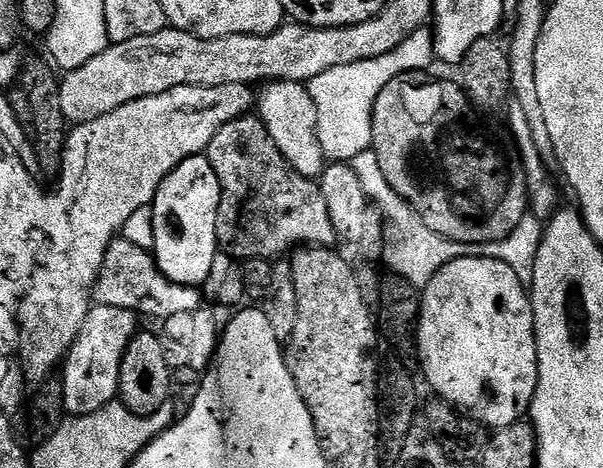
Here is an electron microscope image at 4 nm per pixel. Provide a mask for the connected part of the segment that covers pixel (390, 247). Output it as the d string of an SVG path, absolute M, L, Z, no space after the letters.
M372 149L356 155L349 162L355 170L356 177L362 183L363 194L368 200L366 229L362 240L362 247L371 256L382 258L381 261L390 271L407 281L413 288L423 290L431 278L443 266L457 261L459 258L495 258L506 262L515 272L519 282L529 288L534 282L535 258L538 256L539 246L544 232L543 222L528 212L522 222L499 243L457 243L435 234L423 225L421 219L405 199L399 197L395 190L387 183L383 170L379 167L379 160Z

